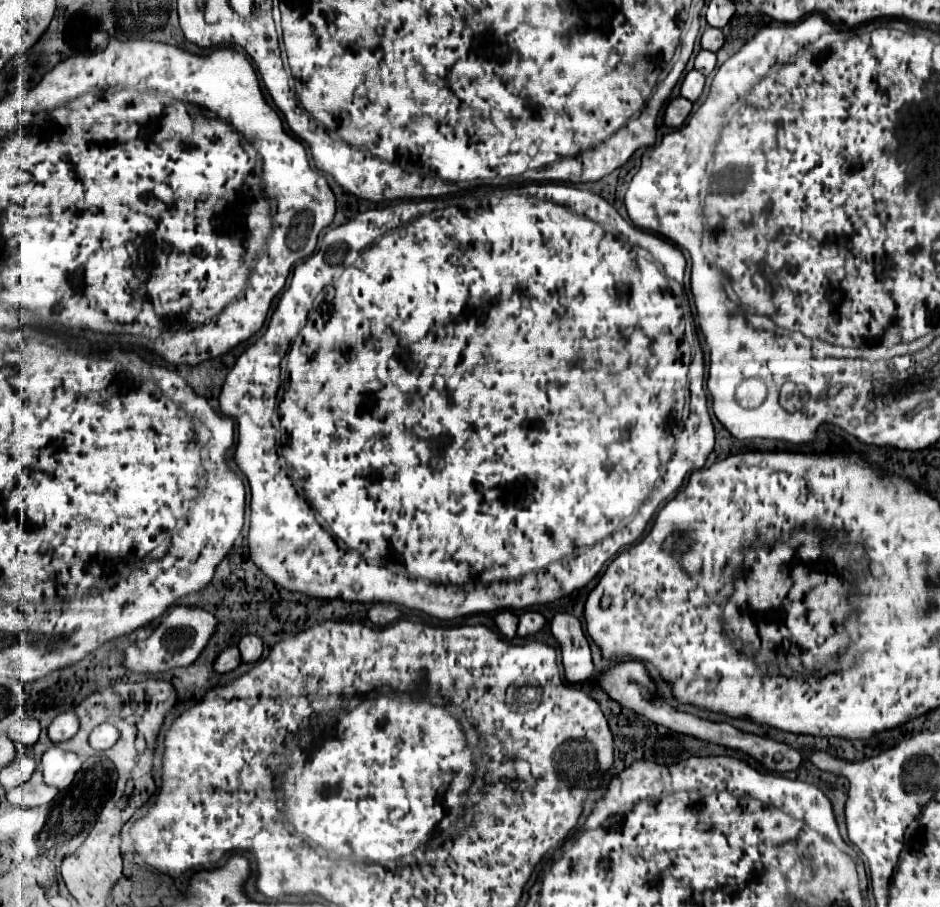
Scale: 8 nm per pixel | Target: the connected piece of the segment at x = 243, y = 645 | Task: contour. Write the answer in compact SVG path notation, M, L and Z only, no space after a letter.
M248 634L238 642L238 648L244 662L256 662L262 656L262 638L256 634Z

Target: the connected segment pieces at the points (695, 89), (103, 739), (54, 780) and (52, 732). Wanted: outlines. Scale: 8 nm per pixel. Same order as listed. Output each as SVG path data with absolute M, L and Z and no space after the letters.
M690 70L684 80L682 80L682 96L688 98L690 102L696 102L698 96L702 94L702 88L704 88L704 74L698 72L698 70Z
M104 722L104 724L100 724L100 726L96 726L92 730L92 734L90 734L90 746L94 750L108 750L110 746L116 744L118 736L120 736L118 728L112 726L112 724L108 724L108 722Z
M50 746L42 756L42 768L44 782L62 790L72 784L74 776L82 768L82 760L74 752L62 750L60 746Z
M62 712L48 726L48 736L54 744L60 744L60 742L68 740L70 736L74 736L78 732L78 726L80 726L80 722L74 712Z

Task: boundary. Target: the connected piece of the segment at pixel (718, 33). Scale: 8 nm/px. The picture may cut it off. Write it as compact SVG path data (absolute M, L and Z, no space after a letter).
M708 26L706 32L702 34L702 48L710 50L710 52L716 52L716 50L722 48L722 44L724 44L724 34L722 34L722 30Z

